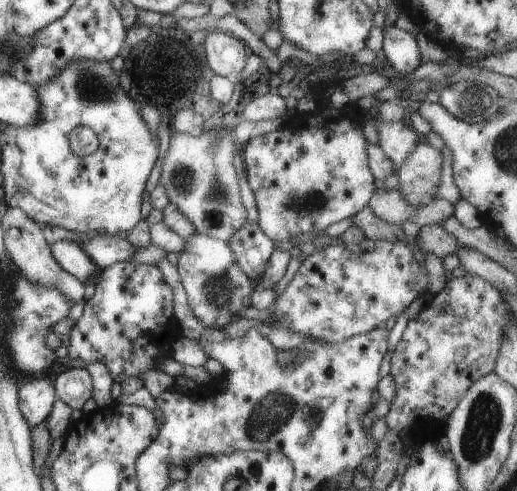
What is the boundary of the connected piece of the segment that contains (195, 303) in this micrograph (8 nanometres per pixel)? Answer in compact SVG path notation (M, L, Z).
M197 232L190 234L186 238L185 247L180 252L177 264L194 316L204 325L214 329L223 329L229 322L238 320L233 318L234 315L242 314L249 307L253 292L251 280L239 266L236 254L231 250L228 242L210 237L208 234Z

